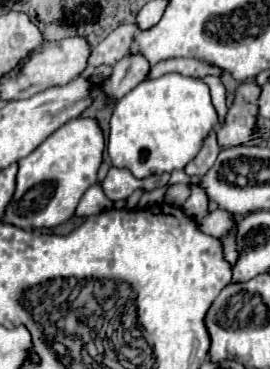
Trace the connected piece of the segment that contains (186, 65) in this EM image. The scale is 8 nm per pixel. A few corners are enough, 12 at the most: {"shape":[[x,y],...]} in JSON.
{"shape":[[168,59],[150,69],[150,79],[170,71],[190,77],[220,77],[220,67],[200,59]]}

